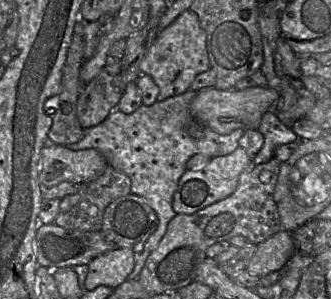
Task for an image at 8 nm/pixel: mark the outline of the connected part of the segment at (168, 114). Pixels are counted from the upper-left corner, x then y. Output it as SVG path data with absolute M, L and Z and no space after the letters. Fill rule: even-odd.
M187 90L150 106L141 105L131 114L115 109L103 122L84 130L79 142L66 146L73 151L99 151L108 165L130 177L130 194L143 198L157 215L157 228L145 242L143 251L135 253L134 269L128 280L137 279L149 254L158 246L169 222L176 215L172 208L173 196L180 178L187 170L187 161L197 154L210 158L229 155L239 147L239 139L245 132L244 129L236 129L220 135L196 121L189 109L196 93Z

